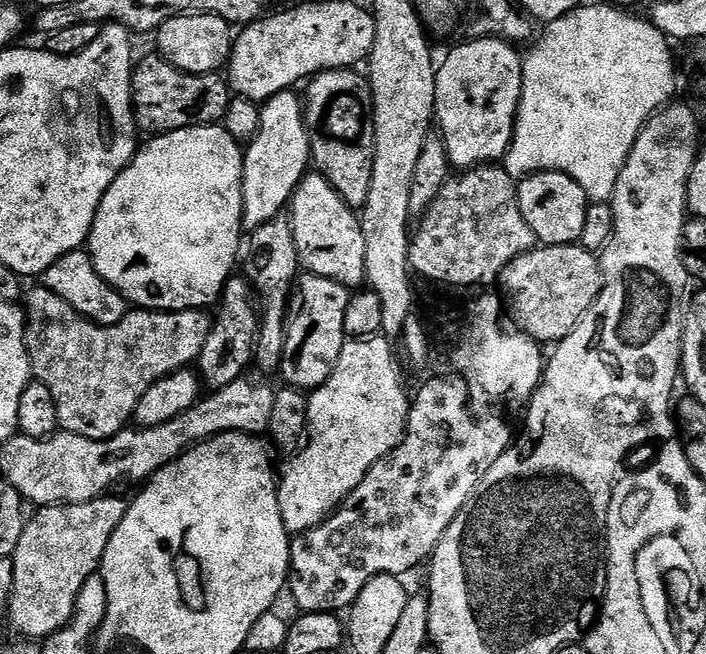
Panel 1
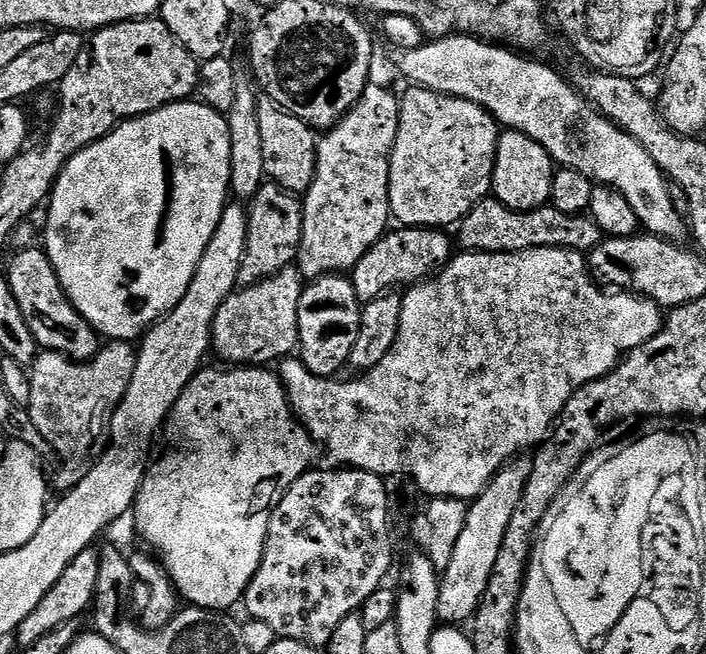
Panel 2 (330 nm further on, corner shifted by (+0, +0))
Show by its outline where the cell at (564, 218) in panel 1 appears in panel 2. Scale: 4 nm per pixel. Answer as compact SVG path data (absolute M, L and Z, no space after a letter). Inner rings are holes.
M504 130L496 144L496 165L492 175L492 192L495 199L502 201L519 212L532 212L545 207L552 199L552 173L554 161L551 154L525 132Z

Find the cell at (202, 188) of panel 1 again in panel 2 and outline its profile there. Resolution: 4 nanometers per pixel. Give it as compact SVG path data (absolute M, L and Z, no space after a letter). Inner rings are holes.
M192 98L167 104L141 116L133 116L131 120L124 120L117 128L107 132L101 140L95 140L81 149L66 162L56 180L56 185L52 188L52 195L46 201L48 221L44 224L44 241L42 241L42 247L58 274L69 302L89 320L101 337L112 342L135 341L136 335L137 339L147 332L160 317L165 316L174 306L178 306L182 294L186 294L198 270L198 262L202 262L202 254L206 246L210 246L214 230L218 230L218 222L230 200L231 187L228 117L223 112L215 112L210 105Z

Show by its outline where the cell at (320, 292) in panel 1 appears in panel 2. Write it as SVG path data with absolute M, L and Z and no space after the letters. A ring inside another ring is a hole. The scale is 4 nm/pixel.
M370 82L358 102L335 126L319 137L316 145L316 176L303 193L304 225L298 253L301 276L315 278L352 270L356 263L389 231L390 162L400 121L400 100L388 88Z

